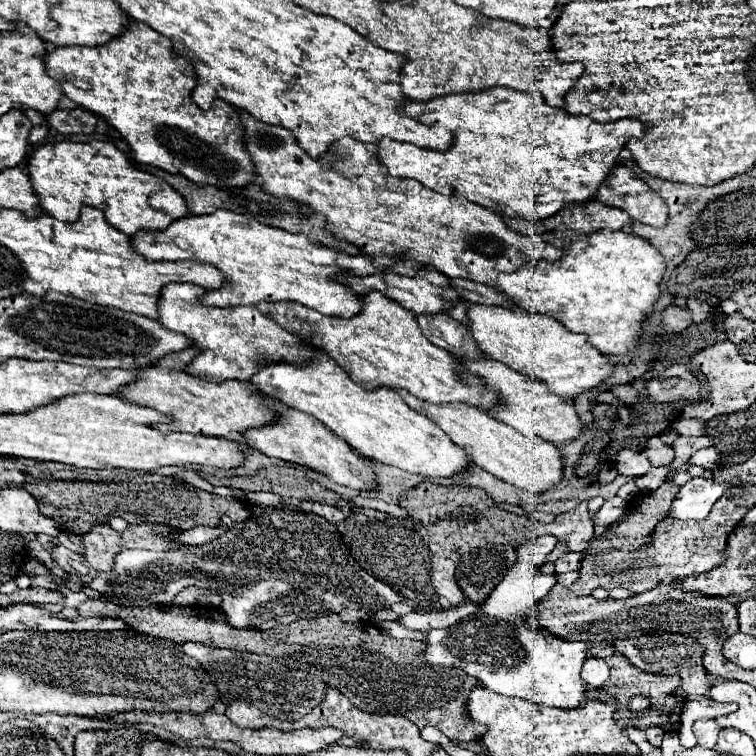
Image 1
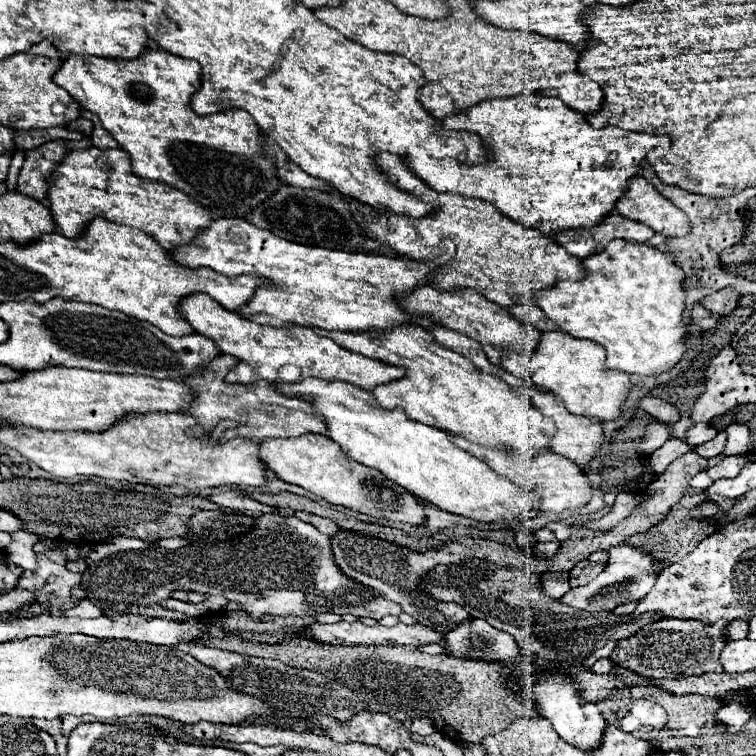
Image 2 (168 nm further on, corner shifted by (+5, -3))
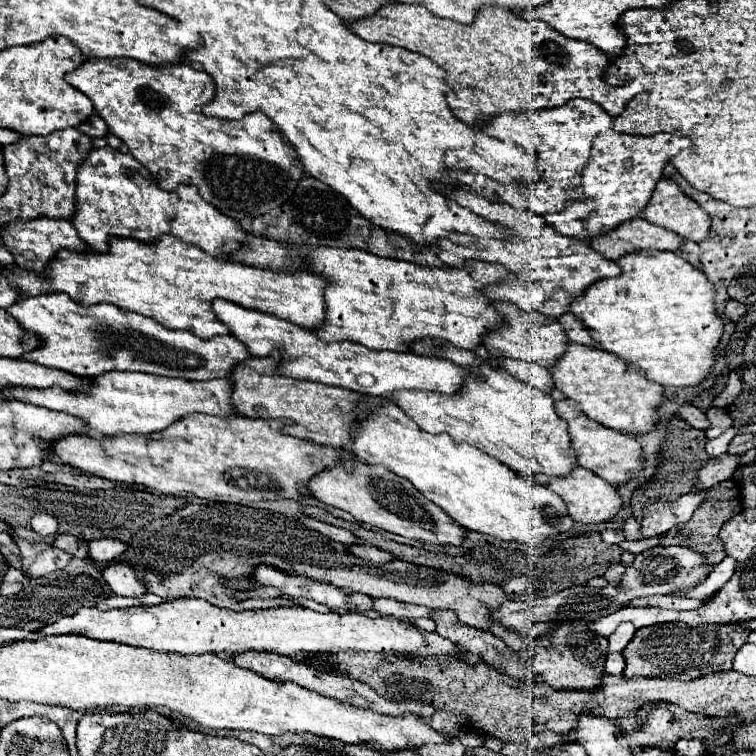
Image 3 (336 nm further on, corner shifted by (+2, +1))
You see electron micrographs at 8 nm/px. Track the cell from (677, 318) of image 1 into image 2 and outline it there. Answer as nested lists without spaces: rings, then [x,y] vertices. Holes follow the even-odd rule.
[[[697,304],[697,306],[693,308],[691,318],[693,318],[693,324],[695,324],[695,326],[701,326],[701,328],[709,330],[709,328],[715,328],[715,326],[717,326],[717,322],[719,322],[723,316],[713,314],[711,310],[707,310],[707,308],[703,308],[701,304]]]

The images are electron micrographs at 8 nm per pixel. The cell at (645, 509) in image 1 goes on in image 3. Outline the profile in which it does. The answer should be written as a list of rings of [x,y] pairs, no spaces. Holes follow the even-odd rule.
[[[728,482],[728,488],[722,488],[722,486],[714,486],[708,490],[708,500],[704,500],[696,512],[692,514],[692,518],[688,522],[682,522],[678,524],[676,528],[660,534],[660,544],[662,546],[686,546],[698,554],[702,554],[706,558],[708,564],[718,564],[722,562],[724,554],[722,554],[722,544],[718,540],[718,532],[722,528],[722,524],[726,520],[730,520],[740,508],[740,488],[734,484],[734,482]]]

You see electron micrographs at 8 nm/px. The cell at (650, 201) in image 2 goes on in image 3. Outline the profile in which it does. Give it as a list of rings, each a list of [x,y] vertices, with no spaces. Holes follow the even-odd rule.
[[[666,178],[656,184],[652,198],[642,212],[648,222],[672,230],[692,242],[702,242],[710,232],[710,216]]]

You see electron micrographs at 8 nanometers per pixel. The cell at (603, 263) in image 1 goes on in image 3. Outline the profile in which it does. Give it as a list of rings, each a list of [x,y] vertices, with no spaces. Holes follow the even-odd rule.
[[[636,250],[616,260],[622,268],[620,276],[602,278],[590,284],[570,304],[570,312],[586,324],[594,342],[600,348],[616,354],[630,366],[638,366],[642,374],[666,386],[694,386],[710,372],[714,362],[714,348],[722,336],[722,318],[714,312],[712,282],[682,256],[666,250]]]

